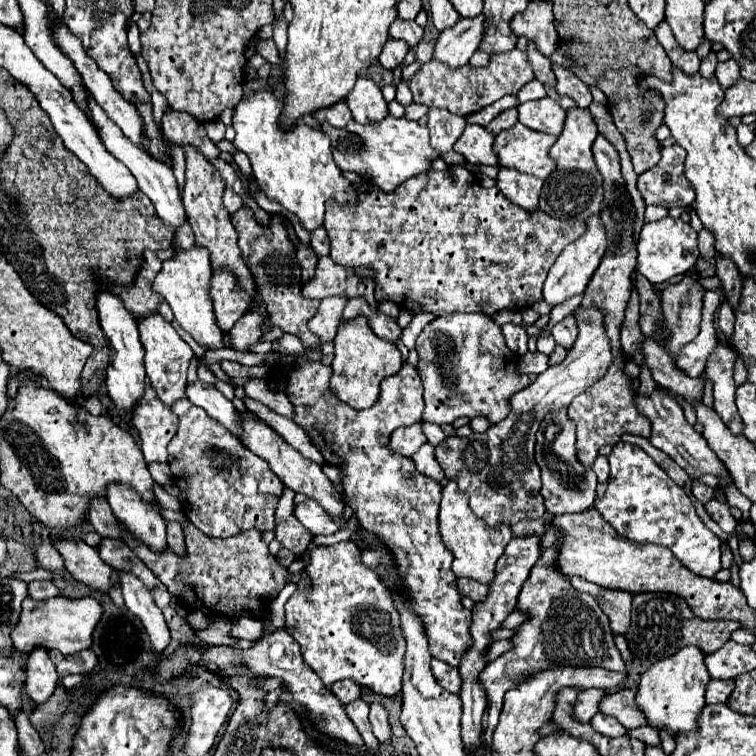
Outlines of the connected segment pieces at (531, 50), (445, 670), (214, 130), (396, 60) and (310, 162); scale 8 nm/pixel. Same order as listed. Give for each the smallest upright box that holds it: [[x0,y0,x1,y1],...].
[[527,41,555,85],[431,659,461,695],[205,119,226,144],[379,39,409,71],[233,91,357,231]]

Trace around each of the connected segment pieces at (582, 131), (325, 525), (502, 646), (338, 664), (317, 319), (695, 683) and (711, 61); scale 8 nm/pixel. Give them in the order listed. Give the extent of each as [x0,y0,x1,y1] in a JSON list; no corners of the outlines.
[[539,107,603,221],[295,499,339,535],[487,639,513,661],[285,541,405,697],[309,297,347,343],[637,647,709,735],[701,49,717,77]]

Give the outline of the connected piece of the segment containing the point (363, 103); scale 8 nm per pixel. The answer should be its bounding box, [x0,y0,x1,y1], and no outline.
[347,77,389,123]

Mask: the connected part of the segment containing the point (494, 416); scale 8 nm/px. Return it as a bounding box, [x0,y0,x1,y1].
[417,313,531,425]

